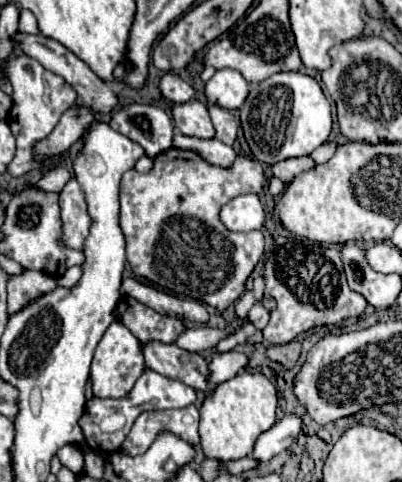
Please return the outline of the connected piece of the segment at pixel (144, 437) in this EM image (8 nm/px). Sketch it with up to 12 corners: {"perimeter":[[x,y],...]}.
{"perimeter":[[199,409],[141,413],[121,453],[143,455],[161,431],[199,445]]}

